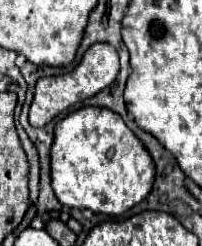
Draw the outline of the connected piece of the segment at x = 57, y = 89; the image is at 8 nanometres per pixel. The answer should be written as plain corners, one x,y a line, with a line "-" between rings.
96,42
92,44
84,58
80,60
80,64
68,72
68,74
62,74
62,76
56,76
56,78
40,78
36,82
36,90
34,90
34,100
32,100
32,106
30,106
30,124
34,128
40,128
44,124
48,124
54,116
62,114
64,110
68,110
70,106
76,106
80,104
82,100
98,94
102,88
110,86
116,76
118,76
118,70
120,70
120,62
118,62
118,52
112,44
108,42

